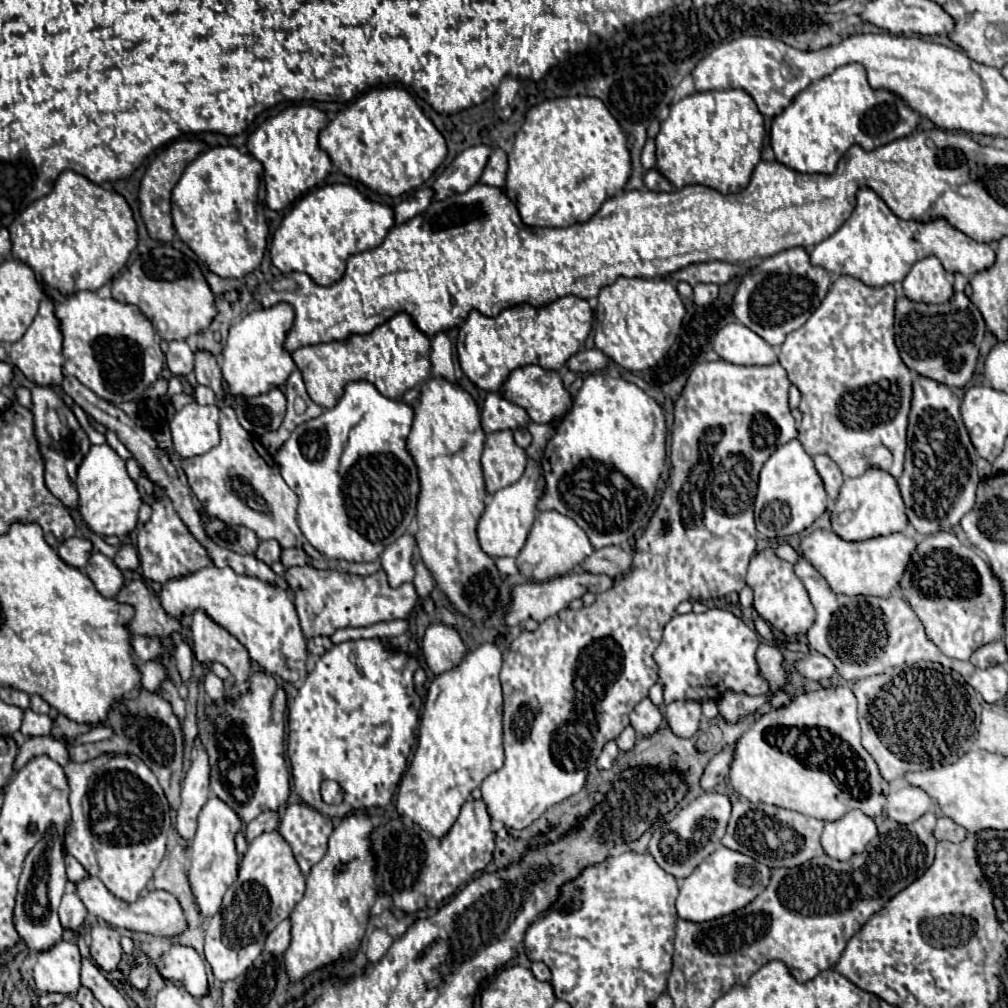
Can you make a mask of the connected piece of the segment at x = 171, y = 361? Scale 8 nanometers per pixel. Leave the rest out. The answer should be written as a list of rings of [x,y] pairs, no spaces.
[[[170,341],[166,361],[168,361],[168,369],[176,377],[188,377],[194,371],[194,353],[186,345],[186,341]]]

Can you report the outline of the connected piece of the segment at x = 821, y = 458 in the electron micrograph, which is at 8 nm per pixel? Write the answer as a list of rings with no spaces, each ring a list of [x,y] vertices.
[[[816,455],[816,457],[814,457],[814,463],[816,463],[818,475],[820,475],[822,481],[824,481],[824,487],[826,487],[828,497],[830,497],[830,499],[836,499],[836,495],[838,495],[838,491],[840,491],[840,487],[842,487],[842,481],[844,481],[842,471],[840,471],[838,465],[836,465],[830,457],[826,457],[826,455]]]

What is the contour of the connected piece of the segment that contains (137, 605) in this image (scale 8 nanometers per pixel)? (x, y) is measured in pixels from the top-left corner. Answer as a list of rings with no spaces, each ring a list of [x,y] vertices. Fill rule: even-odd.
[[[132,581],[130,585],[124,585],[114,599],[118,603],[126,603],[134,607],[136,613],[128,623],[128,631],[132,635],[170,637],[174,632],[187,634],[190,629],[187,623],[170,618],[160,607],[157,597],[148,591],[148,587],[142,581]]]

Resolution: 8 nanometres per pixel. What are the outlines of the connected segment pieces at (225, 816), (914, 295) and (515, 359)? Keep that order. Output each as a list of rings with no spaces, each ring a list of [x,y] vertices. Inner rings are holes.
[[[210,797],[198,815],[198,831],[192,841],[188,881],[202,917],[212,917],[214,913],[218,913],[226,889],[238,877],[238,853],[234,847],[234,835],[240,829],[242,819],[218,797]]]
[[[936,257],[914,263],[904,279],[904,293],[912,301],[946,303],[954,293],[954,275],[948,273]]]
[[[576,295],[560,297],[546,307],[520,303],[504,309],[498,317],[486,317],[480,311],[472,311],[458,333],[458,361],[474,385],[486,391],[498,391],[516,367],[534,363],[542,369],[560,371],[564,363],[584,347],[592,321],[592,307],[586,299]]]

